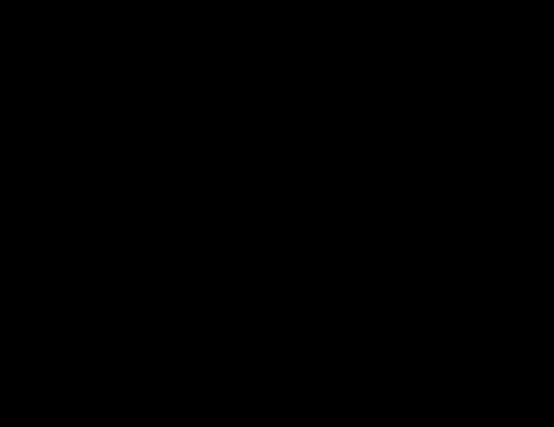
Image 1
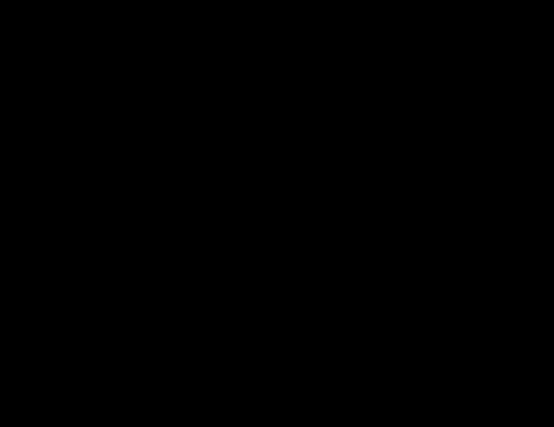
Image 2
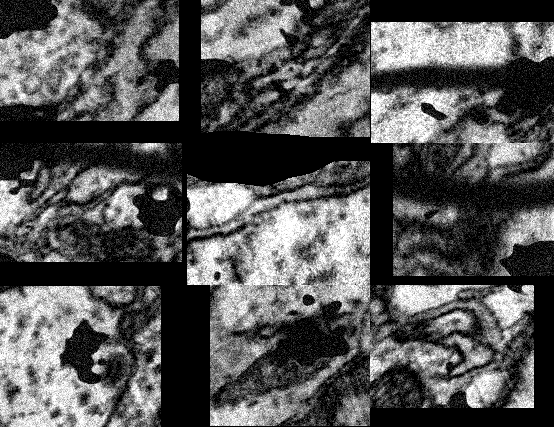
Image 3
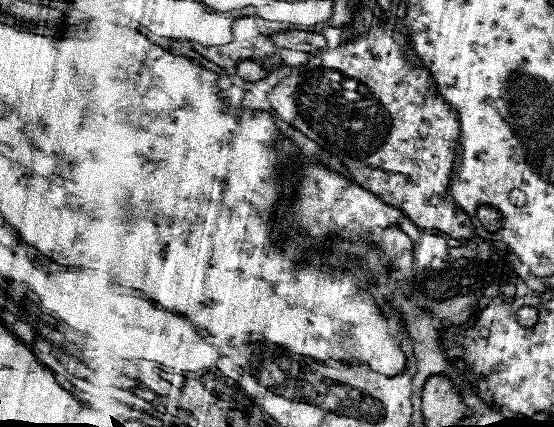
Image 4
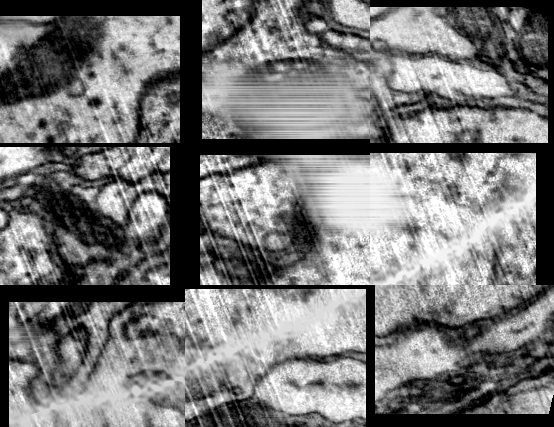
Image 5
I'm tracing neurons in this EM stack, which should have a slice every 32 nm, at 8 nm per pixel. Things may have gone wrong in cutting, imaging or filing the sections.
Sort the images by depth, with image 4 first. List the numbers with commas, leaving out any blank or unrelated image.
4, 5, 3

